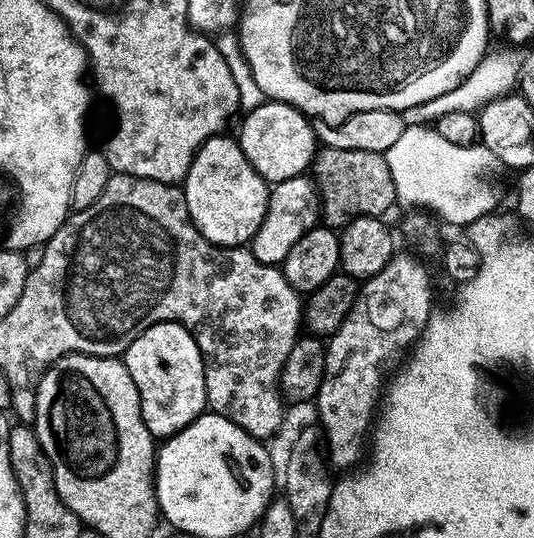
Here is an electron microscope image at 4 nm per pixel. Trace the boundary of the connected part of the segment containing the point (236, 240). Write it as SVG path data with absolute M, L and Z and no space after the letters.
M217 135L206 139L206 143L202 143L200 150L194 155L194 159L190 163L188 173L184 176L182 188L184 190L184 198L186 199L186 207L192 216L192 222L200 229L200 233L207 241L211 241L214 245L227 245L229 247L244 247L251 242L252 236L258 231L258 227L262 227L262 219L266 215L266 207L268 206L268 194L270 192L269 182L262 179L262 175L258 175L258 171L254 171L254 167L250 167L250 159L246 159L246 155L242 155L242 147L239 140L235 136Z

